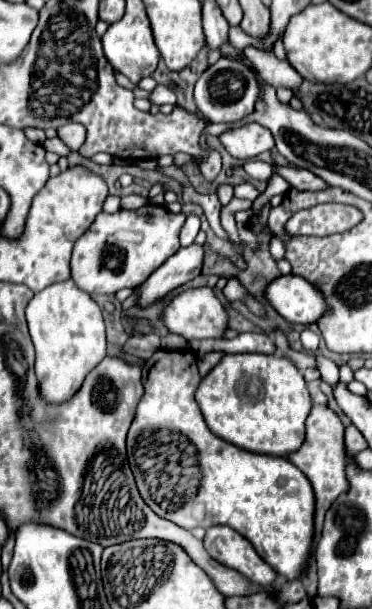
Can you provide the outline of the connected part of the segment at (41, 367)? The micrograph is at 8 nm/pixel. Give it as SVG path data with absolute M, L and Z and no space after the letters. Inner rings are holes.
M71 279L37 293L27 305L29 333L35 345L35 375L41 399L49 405L69 401L81 389L87 373L105 357L105 323L99 305Z

